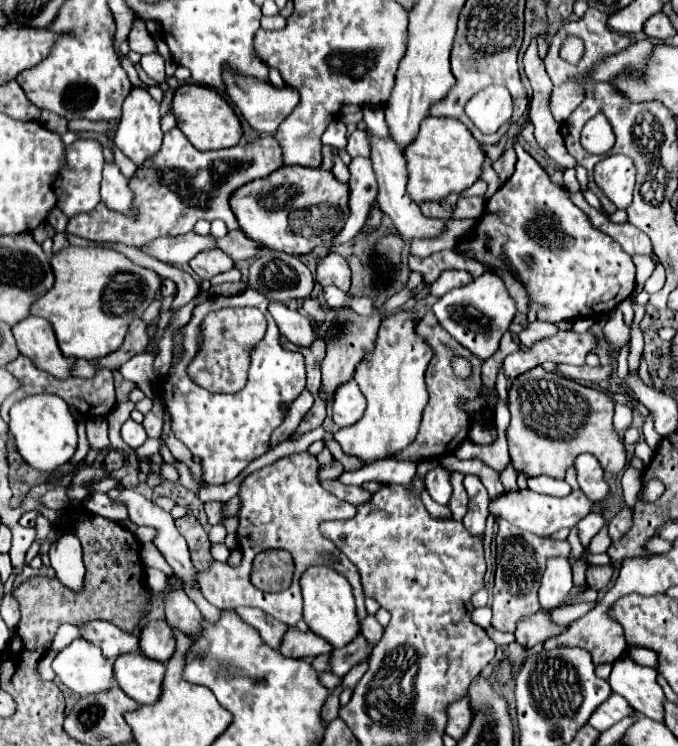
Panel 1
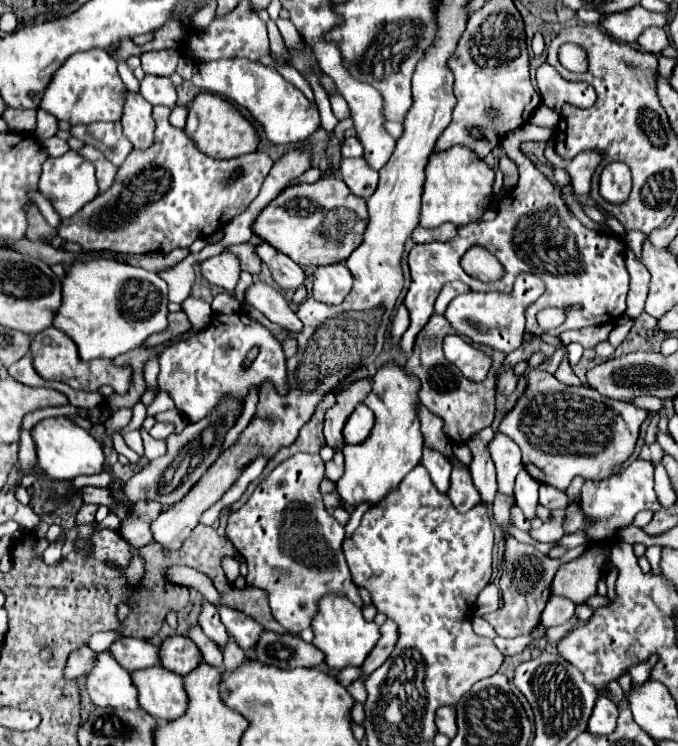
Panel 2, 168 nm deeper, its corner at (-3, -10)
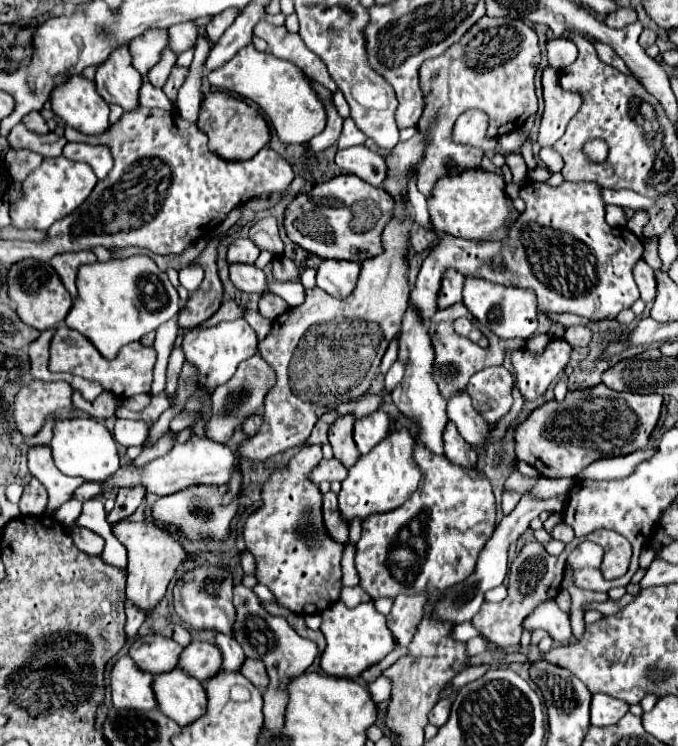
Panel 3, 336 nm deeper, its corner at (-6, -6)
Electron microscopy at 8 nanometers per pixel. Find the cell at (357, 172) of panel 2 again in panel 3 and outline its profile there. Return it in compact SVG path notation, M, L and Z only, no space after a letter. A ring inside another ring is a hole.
M350 146L350 148L338 150L336 164L344 172L354 174L374 186L380 186L388 174L384 158L380 154L368 150L366 146Z

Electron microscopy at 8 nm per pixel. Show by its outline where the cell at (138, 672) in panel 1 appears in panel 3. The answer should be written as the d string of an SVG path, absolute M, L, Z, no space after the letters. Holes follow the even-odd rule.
M176 668L154 678L158 708L180 726L188 726L206 714L206 690L200 680Z

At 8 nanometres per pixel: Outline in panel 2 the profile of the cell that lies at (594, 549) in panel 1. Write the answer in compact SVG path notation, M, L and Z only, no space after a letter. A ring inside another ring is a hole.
M591 544L583 556L559 566L553 578L553 594L571 598L573 602L583 602L597 592L597 580L601 576L603 564L609 556L609 546Z

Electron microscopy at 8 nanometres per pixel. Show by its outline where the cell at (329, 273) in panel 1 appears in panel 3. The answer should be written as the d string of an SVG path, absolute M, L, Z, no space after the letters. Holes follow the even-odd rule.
M322 260L316 274L316 286L334 298L346 298L358 282L360 266L346 260Z

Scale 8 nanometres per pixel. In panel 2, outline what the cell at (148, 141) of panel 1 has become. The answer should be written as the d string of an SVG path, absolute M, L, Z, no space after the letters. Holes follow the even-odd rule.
M127 94L123 110L123 134L129 138L133 148L147 150L155 138L155 120L151 116L153 106L141 94Z

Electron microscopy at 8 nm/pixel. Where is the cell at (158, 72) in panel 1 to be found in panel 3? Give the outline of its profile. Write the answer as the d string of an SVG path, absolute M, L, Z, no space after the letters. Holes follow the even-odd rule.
M148 80L140 88L138 102L140 102L140 106L146 106L146 108L162 108L162 110L170 110L172 108L168 96L160 88L154 88Z

